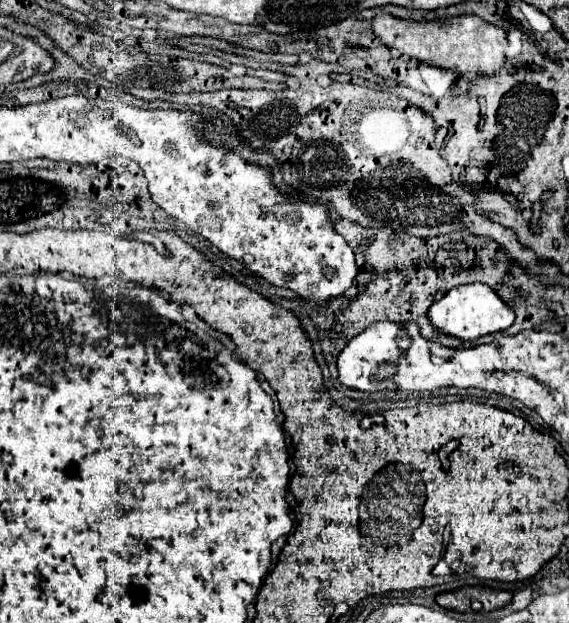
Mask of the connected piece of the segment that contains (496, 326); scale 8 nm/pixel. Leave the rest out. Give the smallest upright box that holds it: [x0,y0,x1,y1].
[427,283,515,341]

